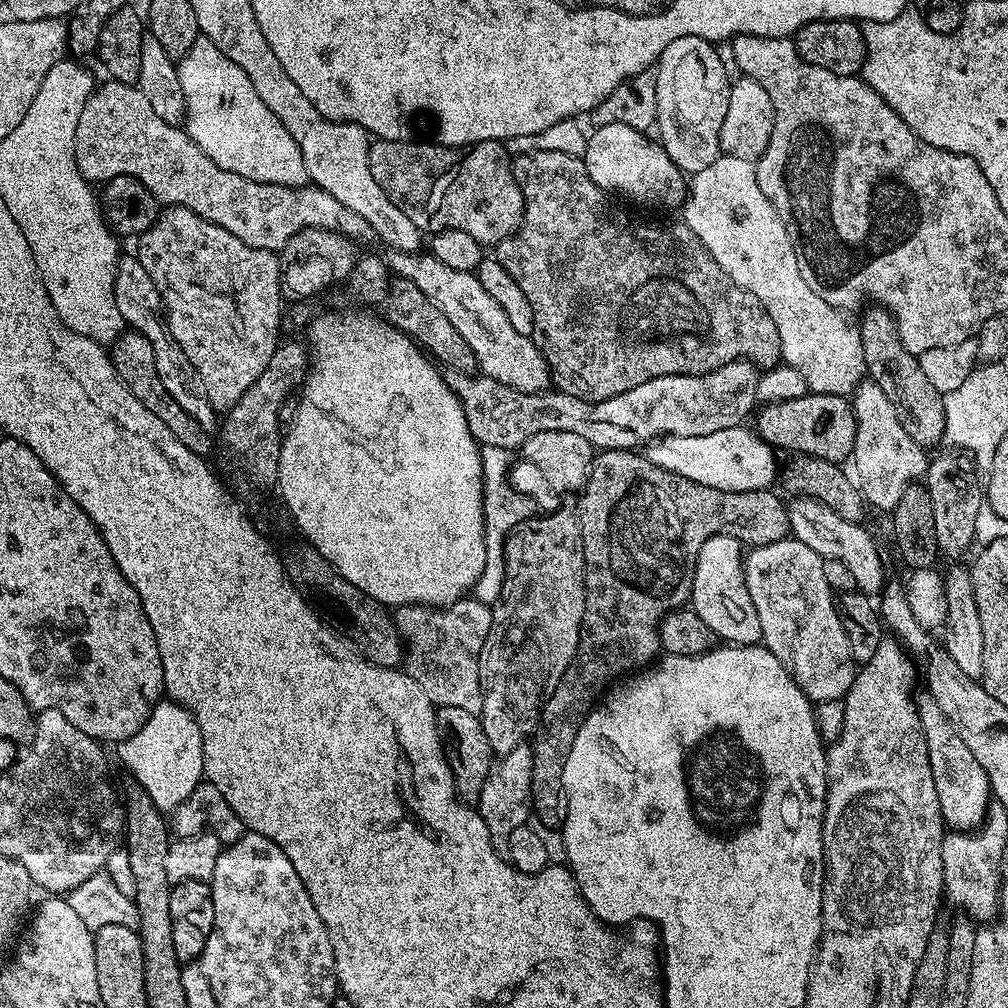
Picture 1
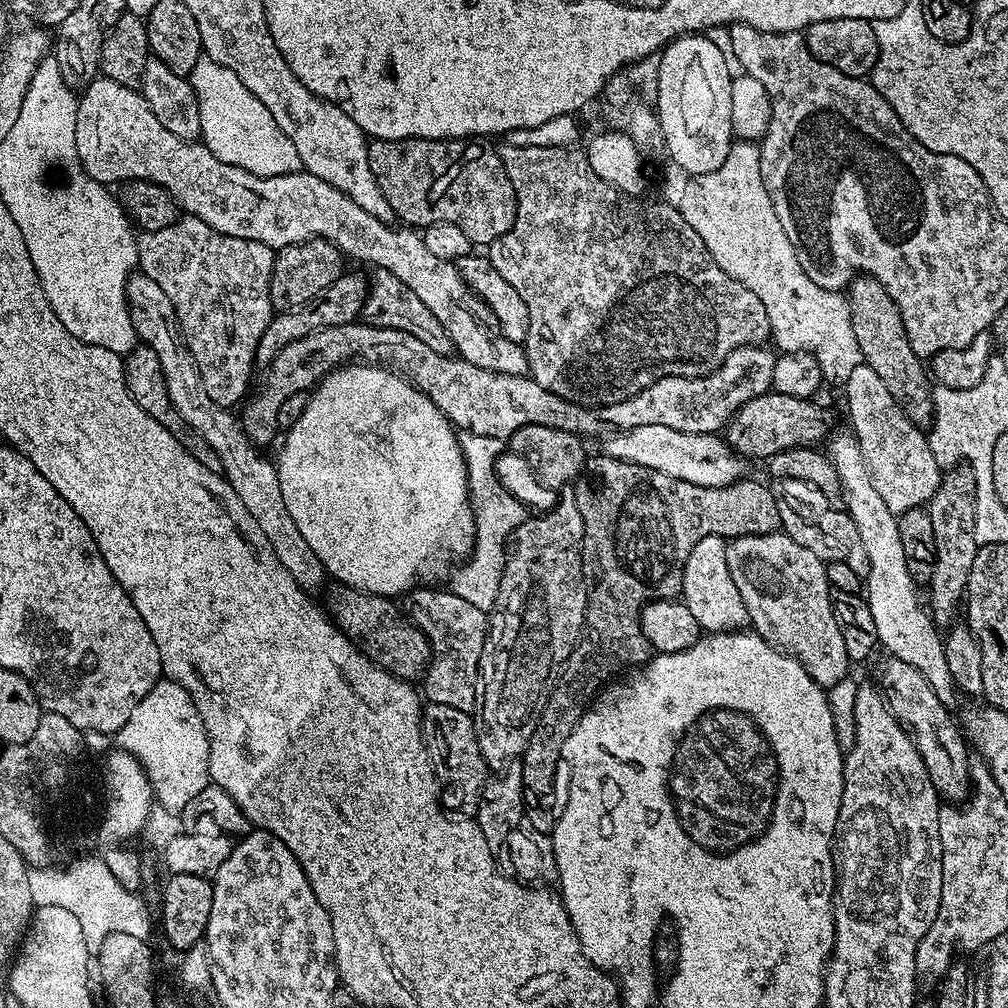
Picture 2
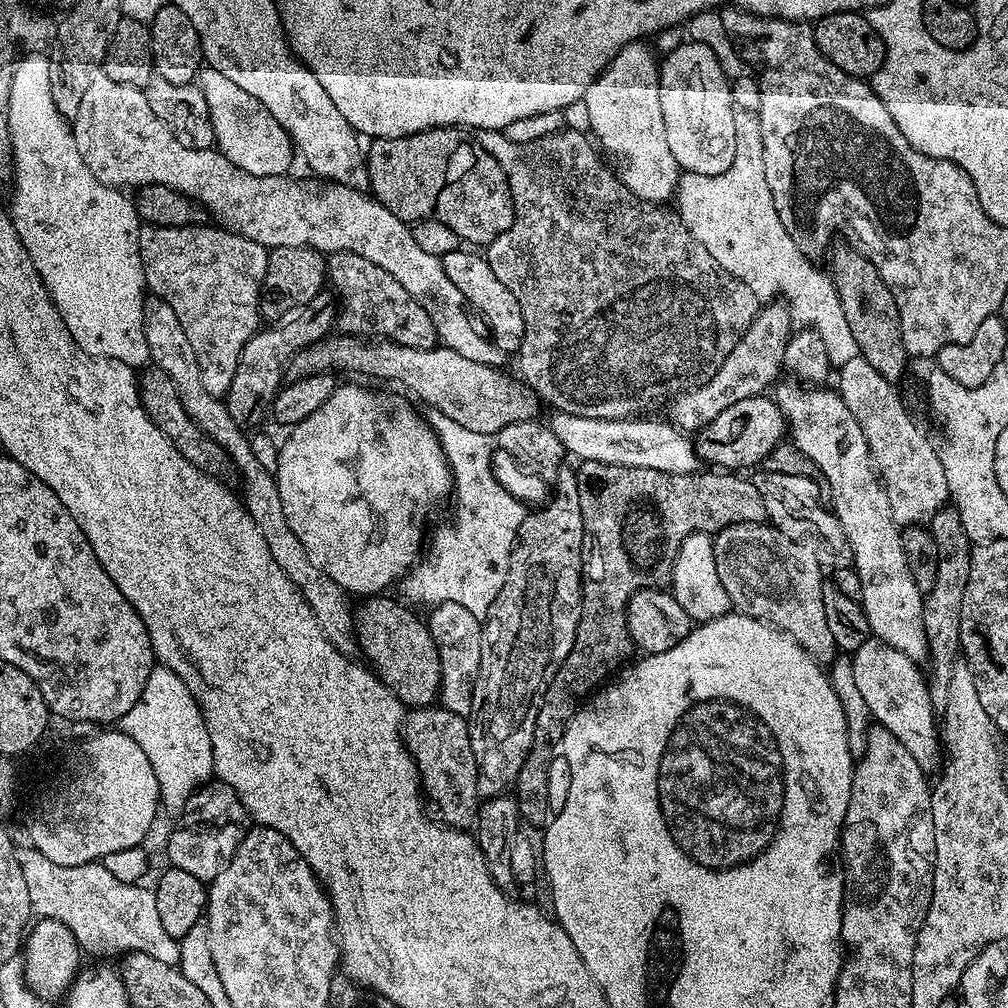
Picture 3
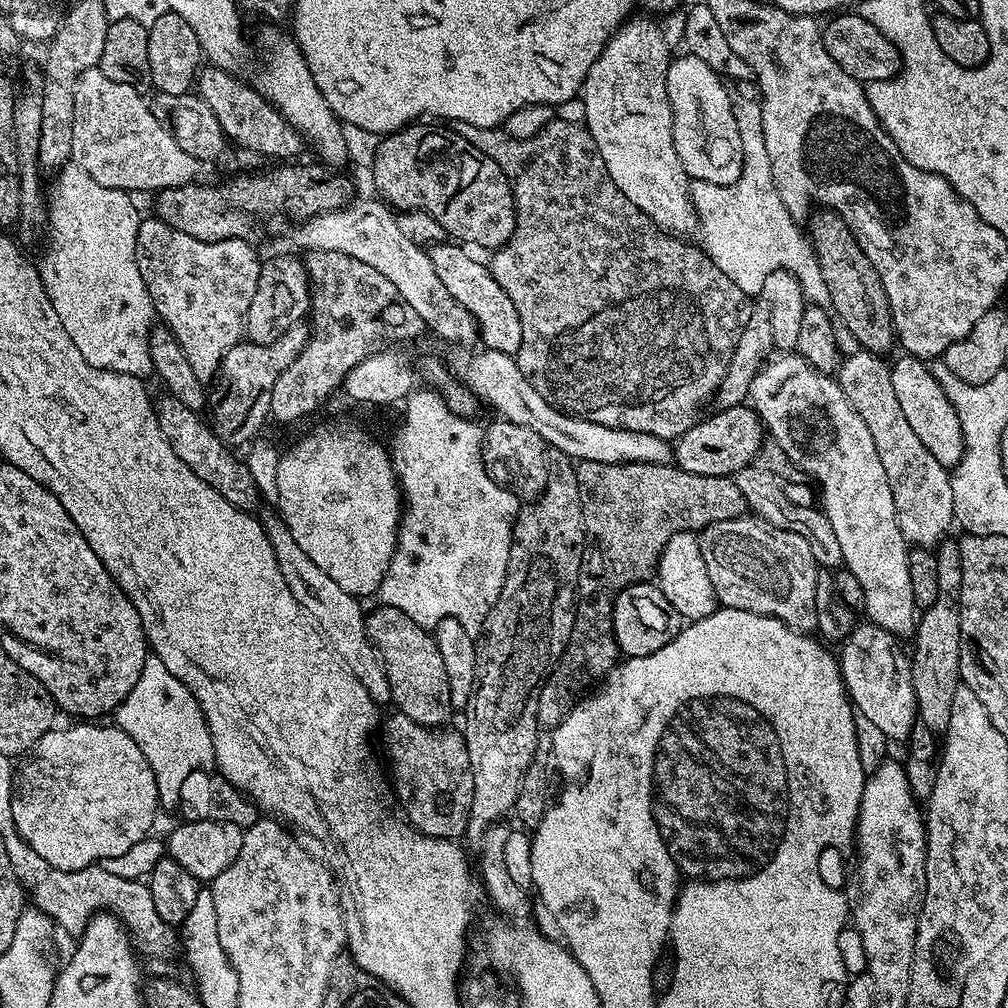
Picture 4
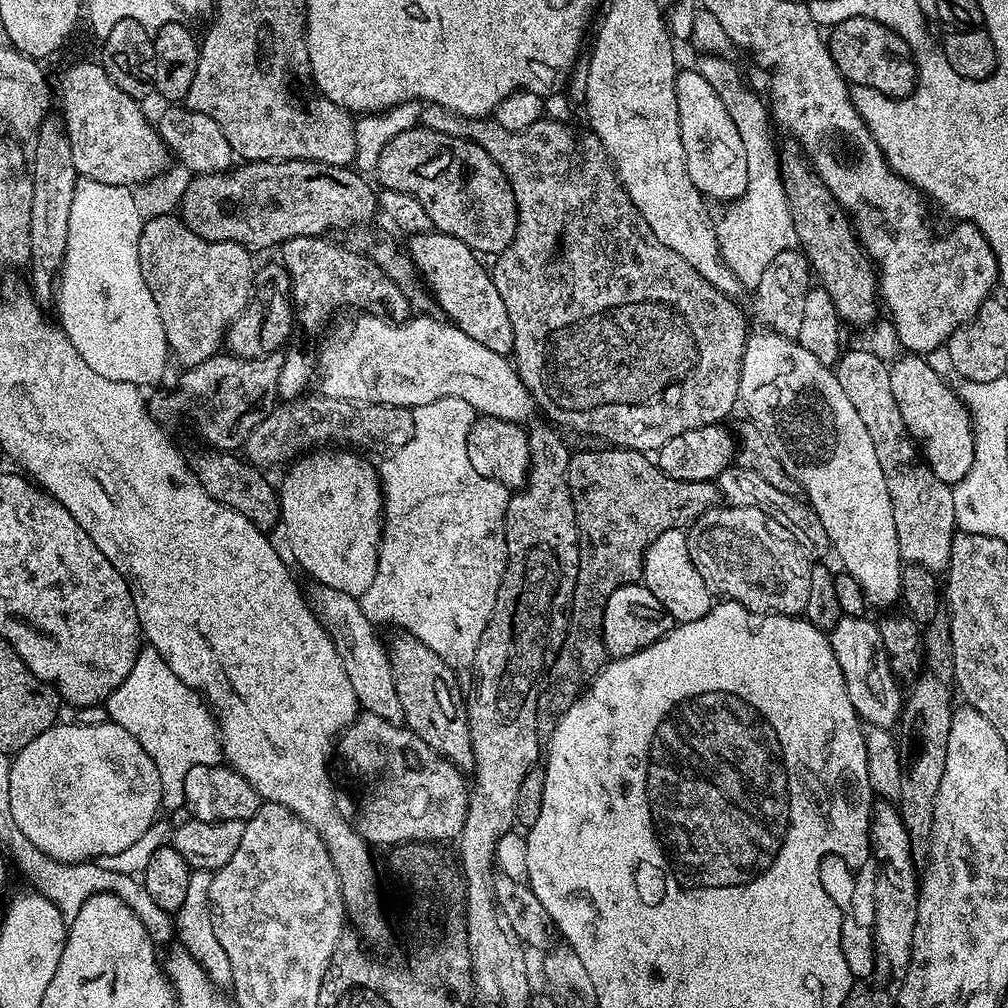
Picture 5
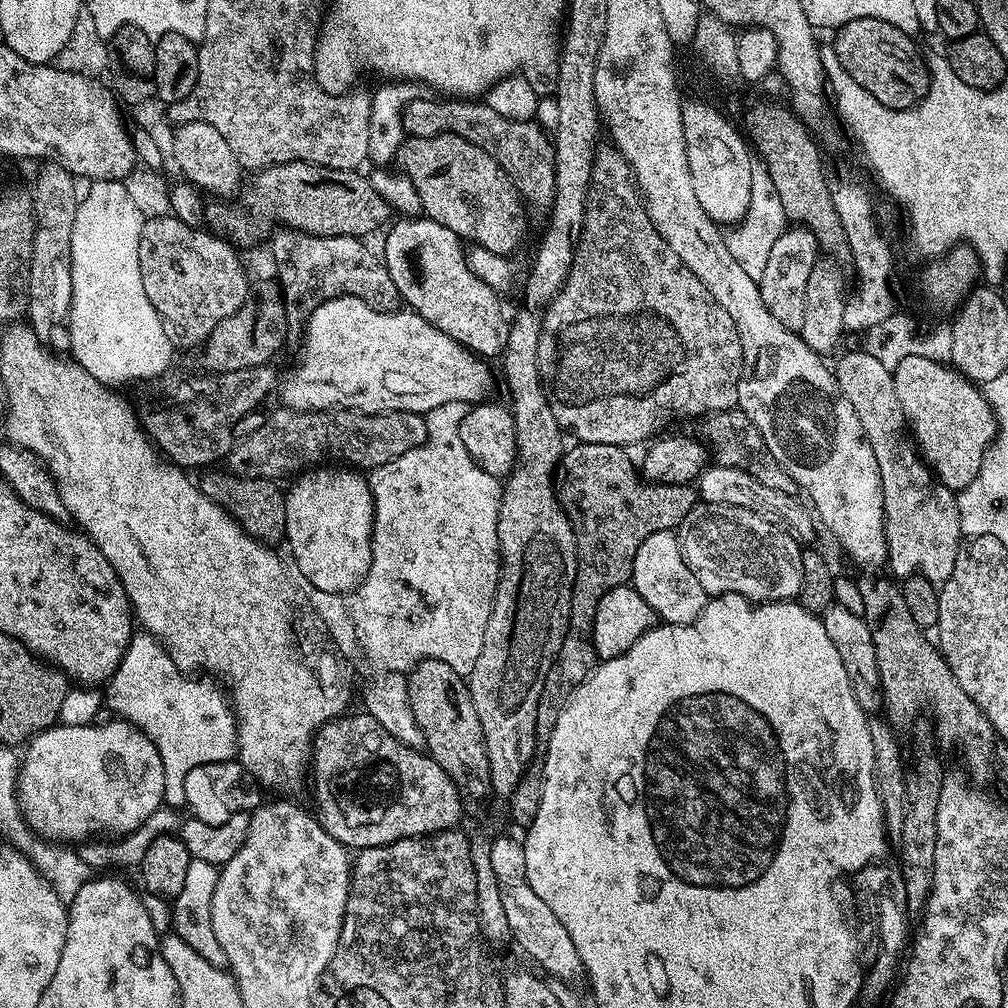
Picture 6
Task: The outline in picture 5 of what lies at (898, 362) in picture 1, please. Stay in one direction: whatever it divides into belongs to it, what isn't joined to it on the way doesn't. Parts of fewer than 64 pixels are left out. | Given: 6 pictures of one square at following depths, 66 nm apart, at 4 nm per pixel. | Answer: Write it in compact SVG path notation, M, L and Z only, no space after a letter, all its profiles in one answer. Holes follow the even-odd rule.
M803 155L780 157L780 177L784 180L784 193L790 206L790 218L794 218L796 239L808 257L813 273L820 275L819 283L830 296L834 309L845 325L867 329L875 325L876 304L878 308L878 272L863 244L860 243L856 229L834 194L826 186L812 165Z

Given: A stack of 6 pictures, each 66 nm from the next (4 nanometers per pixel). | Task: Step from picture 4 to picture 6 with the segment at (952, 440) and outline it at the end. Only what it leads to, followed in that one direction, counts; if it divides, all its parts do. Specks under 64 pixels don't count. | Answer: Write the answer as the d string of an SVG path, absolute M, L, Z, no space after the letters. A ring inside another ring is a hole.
M927 354L903 359L892 377L904 418L932 475L951 492L970 486L996 439L996 416L983 391L955 367L934 362Z

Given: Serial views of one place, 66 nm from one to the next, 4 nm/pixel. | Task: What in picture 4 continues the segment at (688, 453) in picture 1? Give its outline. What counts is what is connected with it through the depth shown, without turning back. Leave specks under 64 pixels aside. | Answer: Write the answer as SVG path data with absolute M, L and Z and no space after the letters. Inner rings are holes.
M479 350L464 364L463 383L467 384L481 401L484 400L496 411L501 420L518 422L518 426L530 426L536 434L544 439L549 449L566 454L574 462L606 462L607 464L666 464L673 459L674 452L669 441L662 436L635 432L627 426L614 428L598 426L598 422L590 422L586 418L567 416L560 412L522 374L516 365L515 356L507 356L501 352Z

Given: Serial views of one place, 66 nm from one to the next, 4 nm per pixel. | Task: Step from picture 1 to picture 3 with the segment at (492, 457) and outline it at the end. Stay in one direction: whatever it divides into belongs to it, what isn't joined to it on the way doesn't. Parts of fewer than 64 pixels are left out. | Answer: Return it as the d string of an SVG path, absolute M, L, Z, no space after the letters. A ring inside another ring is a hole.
M428 408L426 419L436 432L448 467L452 469L456 513L452 516L452 525L441 534L436 549L425 551L422 559L403 576L403 599L413 605L427 606L458 602L458 606L466 606L470 614L483 618L506 582L512 547L516 544L516 532L522 526L526 507L500 485L492 469L493 437L466 430L466 426L446 418L437 408Z

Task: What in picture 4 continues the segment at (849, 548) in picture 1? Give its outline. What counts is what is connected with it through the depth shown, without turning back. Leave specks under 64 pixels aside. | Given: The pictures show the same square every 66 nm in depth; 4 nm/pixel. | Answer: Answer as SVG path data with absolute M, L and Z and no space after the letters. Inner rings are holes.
M749 466L738 470L734 479L738 490L742 490L742 498L746 498L749 509L761 520L770 522L787 532L798 534L806 538L806 542L810 542L810 554L814 554L816 563L821 569L836 570L843 565L842 546L838 546L834 526L830 526L823 510L808 501L807 494L798 485L792 484L787 488L776 470L761 466Z

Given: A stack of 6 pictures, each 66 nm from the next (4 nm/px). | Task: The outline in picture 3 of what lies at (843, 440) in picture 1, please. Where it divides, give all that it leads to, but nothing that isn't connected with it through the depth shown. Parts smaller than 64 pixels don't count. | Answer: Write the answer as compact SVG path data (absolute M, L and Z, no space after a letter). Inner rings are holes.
M761 394L742 398L742 402L734 402L727 410L722 410L714 422L701 428L694 436L694 447L697 457L704 460L705 465L715 466L720 470L755 469L764 462L768 455L778 447L786 436L786 425L782 410L776 405L771 395Z

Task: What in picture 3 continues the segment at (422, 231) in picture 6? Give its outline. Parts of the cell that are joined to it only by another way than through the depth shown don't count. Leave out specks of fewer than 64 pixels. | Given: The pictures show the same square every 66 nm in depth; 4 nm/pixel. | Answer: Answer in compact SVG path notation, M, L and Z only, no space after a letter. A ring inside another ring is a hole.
M461 250L443 256L446 278L450 278L450 282L454 282L458 290L462 290L464 300L469 306L479 315L480 312L484 315L483 323L486 328L488 323L487 331L490 333L492 343L505 354L519 353L526 330L526 322L522 318L522 306L518 306L518 298L514 298L514 294L510 294L510 290L506 290L502 282L498 282L498 277L495 276L494 270L490 270L487 259L476 252L479 251Z

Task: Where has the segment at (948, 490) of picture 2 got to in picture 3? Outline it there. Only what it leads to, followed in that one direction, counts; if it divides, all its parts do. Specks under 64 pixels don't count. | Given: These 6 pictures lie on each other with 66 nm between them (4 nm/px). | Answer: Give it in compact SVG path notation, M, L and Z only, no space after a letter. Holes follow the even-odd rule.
M945 506L932 515L930 531L934 538L934 546L938 546L938 578L932 591L924 596L924 625L926 626L926 642L928 643L928 660L932 664L932 676L927 677L928 690L932 705L938 710L946 706L946 690L950 690L950 670L958 662L960 650L960 615L962 614L962 594L966 594L966 582L970 582L970 558L973 545L968 539L966 530L962 530L962 522L955 507Z

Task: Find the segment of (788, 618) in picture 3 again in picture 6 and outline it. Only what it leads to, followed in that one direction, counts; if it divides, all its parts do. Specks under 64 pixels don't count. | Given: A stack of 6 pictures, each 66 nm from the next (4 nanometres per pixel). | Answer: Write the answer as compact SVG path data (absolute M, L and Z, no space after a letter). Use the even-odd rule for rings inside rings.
M703 502L697 503L696 507L690 510L690 514L686 514L686 518L683 522L678 525L678 535L680 538L680 549L682 550L682 554L686 558L686 566L690 566L690 570L694 574L694 578L698 578L698 582L702 582L702 586L708 592L709 597L714 596L725 596L728 592L730 594L738 594L739 596L744 596L746 599L751 600L753 602L771 602L773 600L791 600L795 601L797 597L800 595L800 587L802 586L802 558L800 557L800 553L802 551L801 545L798 543L795 536L792 535L791 532L783 529L778 524L772 524L766 518L762 518L758 514L754 514L750 510L746 510L745 508L739 508L738 506L726 506L725 504L705 504Z

